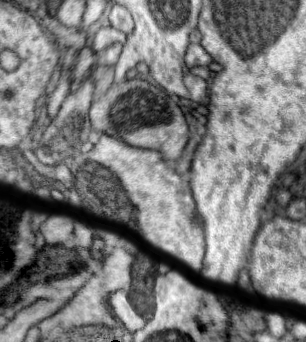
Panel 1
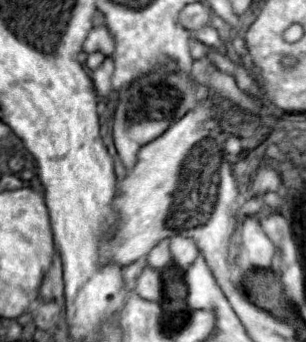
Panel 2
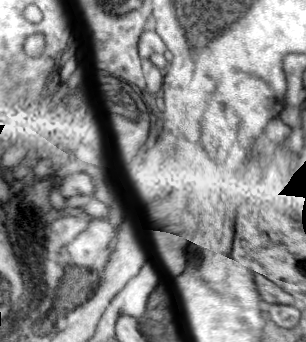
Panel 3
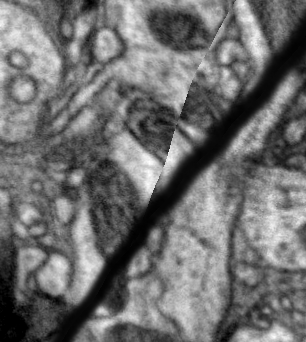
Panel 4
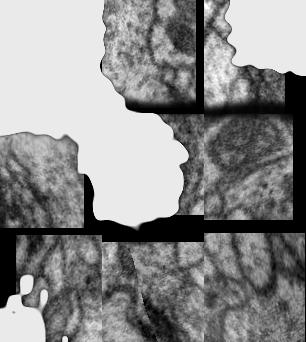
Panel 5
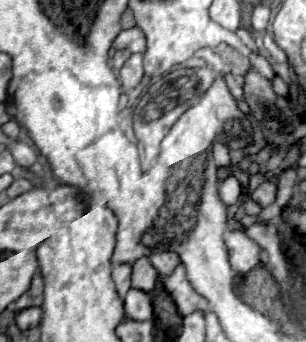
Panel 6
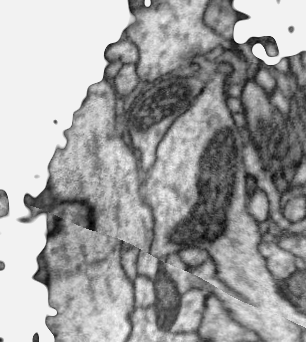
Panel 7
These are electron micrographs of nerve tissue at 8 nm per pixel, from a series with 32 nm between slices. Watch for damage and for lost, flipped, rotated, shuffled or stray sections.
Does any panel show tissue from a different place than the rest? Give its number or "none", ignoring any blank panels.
5

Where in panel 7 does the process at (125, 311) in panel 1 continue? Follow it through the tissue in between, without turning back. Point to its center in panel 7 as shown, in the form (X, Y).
(191, 304)

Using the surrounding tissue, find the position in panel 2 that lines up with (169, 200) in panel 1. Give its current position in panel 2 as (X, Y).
(133, 199)

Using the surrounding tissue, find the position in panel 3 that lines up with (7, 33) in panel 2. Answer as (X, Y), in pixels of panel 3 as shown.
(248, 18)

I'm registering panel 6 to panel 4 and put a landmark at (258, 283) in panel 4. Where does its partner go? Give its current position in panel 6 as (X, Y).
(14, 325)

